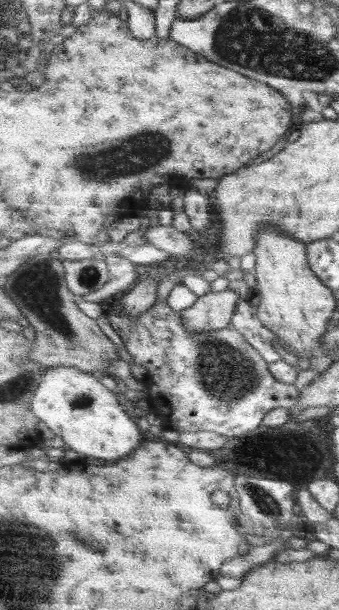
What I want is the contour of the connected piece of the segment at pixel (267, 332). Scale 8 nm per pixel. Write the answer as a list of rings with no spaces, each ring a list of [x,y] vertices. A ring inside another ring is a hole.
[[[230,281],[229,290],[239,294],[239,305],[232,321],[232,326],[245,338],[267,362],[282,362],[281,352],[275,348],[278,335],[264,325],[260,320],[259,311],[262,294],[256,288],[251,288],[246,281]]]

